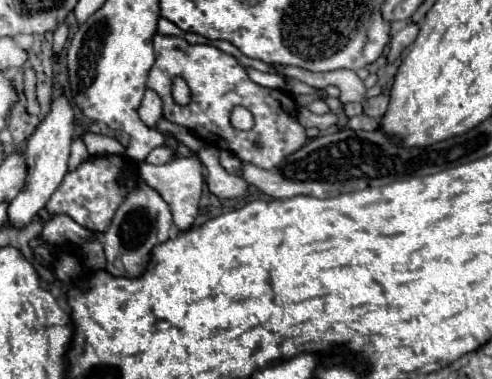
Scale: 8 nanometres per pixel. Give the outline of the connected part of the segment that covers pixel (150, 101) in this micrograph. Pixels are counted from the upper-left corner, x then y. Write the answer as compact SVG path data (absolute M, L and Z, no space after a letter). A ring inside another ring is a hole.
M147 88L147 90L145 90L145 98L143 98L141 106L139 106L139 116L141 116L141 120L143 120L149 128L155 128L157 120L161 118L161 104L163 104L161 96L159 96L155 90Z

